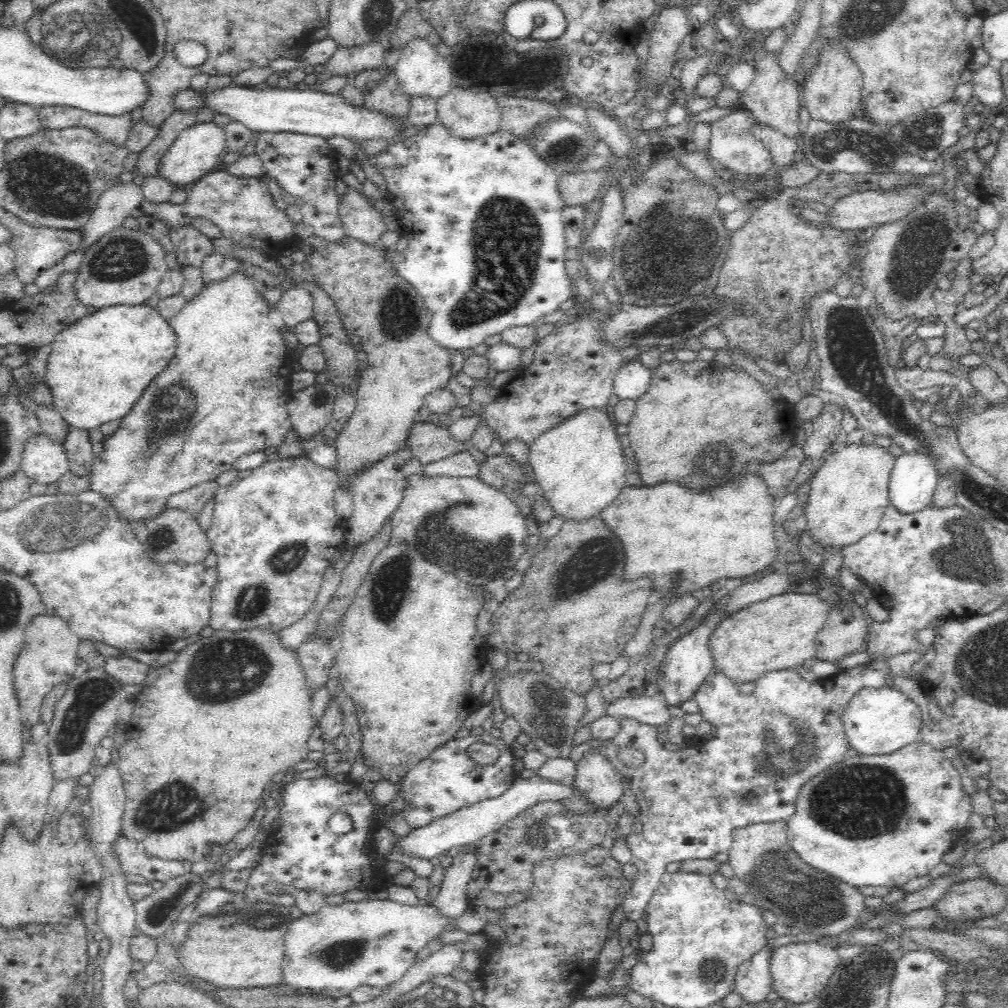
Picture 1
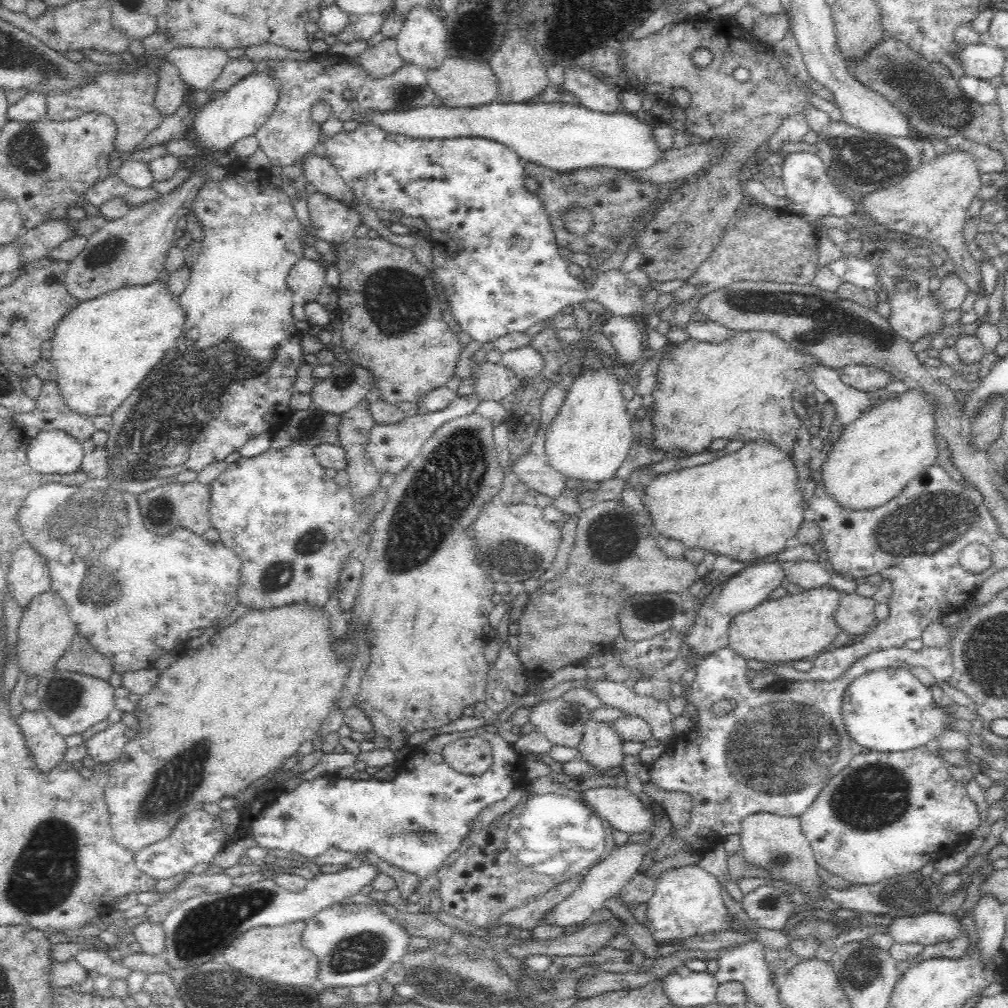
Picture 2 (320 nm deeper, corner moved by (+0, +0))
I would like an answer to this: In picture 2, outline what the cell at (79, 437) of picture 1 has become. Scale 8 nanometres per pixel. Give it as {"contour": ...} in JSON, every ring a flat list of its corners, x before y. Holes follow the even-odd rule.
{"contour":[[44,382,32,413,13,415,16,426,34,426,38,430,62,430,80,444,96,432,93,419,72,412,64,402,55,382]]}

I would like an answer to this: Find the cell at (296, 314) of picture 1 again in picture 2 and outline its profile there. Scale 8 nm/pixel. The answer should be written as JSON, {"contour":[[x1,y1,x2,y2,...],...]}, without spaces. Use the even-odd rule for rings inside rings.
{"contour":[[305,257,300,259,288,273,286,282,288,288,292,291,294,298,300,298,304,302,314,302,320,294,320,289,326,285,325,275,328,267,326,263,320,263,316,260,306,259]]}

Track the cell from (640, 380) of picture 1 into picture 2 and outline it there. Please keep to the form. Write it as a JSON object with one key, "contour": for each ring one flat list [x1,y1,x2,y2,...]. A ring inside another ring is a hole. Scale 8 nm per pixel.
{"contour":[[609,315,600,321,600,330,611,340,621,365,630,366,644,354,641,330,644,322,639,318,636,320,622,315]]}

